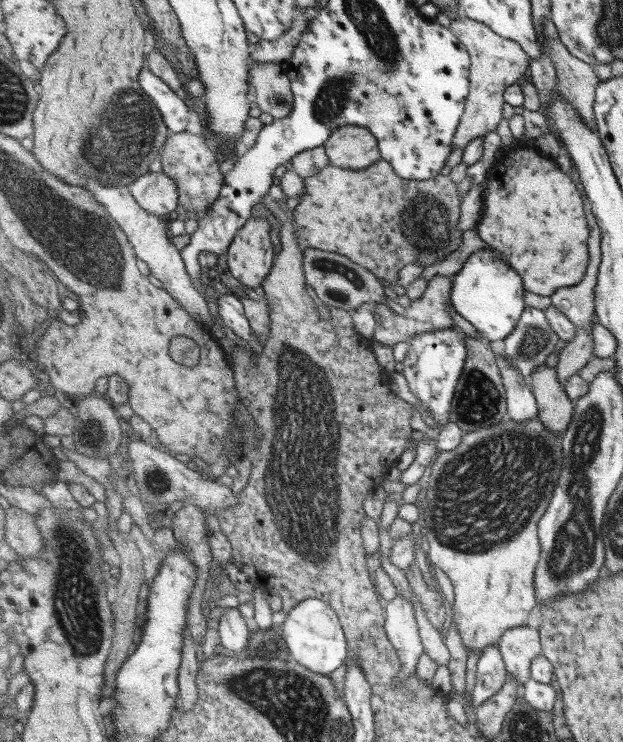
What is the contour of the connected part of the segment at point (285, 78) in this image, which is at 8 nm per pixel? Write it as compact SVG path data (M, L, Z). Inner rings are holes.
M253 62L251 67L251 85L257 92L255 104L262 112L267 112L274 119L287 118L294 109L295 97L289 75L285 73L286 66L282 63Z

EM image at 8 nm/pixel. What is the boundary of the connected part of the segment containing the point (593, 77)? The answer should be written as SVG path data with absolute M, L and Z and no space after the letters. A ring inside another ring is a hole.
M551 19L545 21L546 44L545 47L549 49L554 63L556 64L556 71L558 72L558 89L561 97L567 98L568 102L572 102L572 105L579 110L580 116L584 118L584 122L587 122L591 130L598 130L596 123L596 112L594 111L596 105L596 91L601 82L593 70L593 65L588 62L582 61L577 58L561 40L559 29L555 26L555 22Z

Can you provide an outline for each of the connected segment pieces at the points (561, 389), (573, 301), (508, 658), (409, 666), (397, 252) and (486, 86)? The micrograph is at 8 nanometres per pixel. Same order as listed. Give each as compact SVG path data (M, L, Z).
M541 366L533 374L531 383L538 402L538 416L553 434L564 434L569 430L576 411L576 403L567 394L565 384L560 381L557 366Z
M571 158L572 164L572 177L575 179L577 186L581 189L581 196L585 201L585 216L587 216L587 224L591 228L589 232L589 240L587 240L587 246L589 246L590 252L590 265L588 268L587 276L579 284L575 286L567 286L565 288L560 288L556 293L553 293L553 296L550 296L552 304L555 305L563 314L566 314L577 326L583 329L591 331L592 327L592 318L596 314L596 286L598 285L598 274L600 271L600 264L602 263L602 232L596 223L596 218L593 214L591 203L589 197L587 196L584 184L582 183L582 178L580 172L578 171L578 166L575 164L575 161Z
M528 625L508 630L499 647L503 653L508 672L520 682L519 696L524 696L523 685L532 678L532 662L543 652L540 629L529 628Z
M398 593L397 598L385 604L386 633L399 653L403 670L398 680L415 674L417 662L424 653L418 620L412 600Z
M382 158L357 171L327 164L321 172L304 181L307 192L305 196L300 196L297 207L291 213L301 246L347 256L368 268L376 277L397 280L405 266L416 262L423 267L433 266L455 253L463 244L464 232L459 230L463 196L459 196L459 186L448 175L441 174L425 181L409 180L398 175L392 163Z
M461 15L452 20L450 29L461 39L462 43L465 43L469 54L472 55L470 94L466 101L464 116L460 120L460 127L453 141L454 149L463 149L477 137L483 137L487 132L497 130L499 122L503 120L505 92L510 85L524 81L524 76L533 60L517 41L497 34L497 31L483 22Z

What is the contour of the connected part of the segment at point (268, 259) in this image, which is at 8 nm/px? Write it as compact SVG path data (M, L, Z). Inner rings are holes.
M253 216L233 239L227 252L231 273L241 284L261 292L273 268L275 248L271 242L269 220Z

